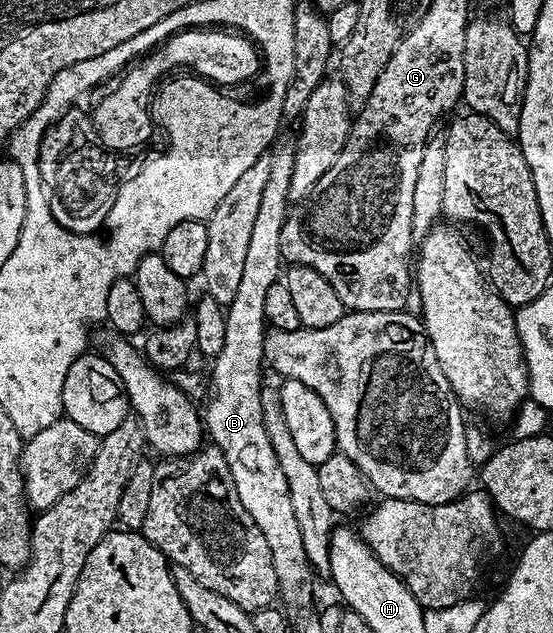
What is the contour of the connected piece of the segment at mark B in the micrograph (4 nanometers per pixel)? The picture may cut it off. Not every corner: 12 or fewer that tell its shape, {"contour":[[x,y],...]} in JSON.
{"contour":[[294,146],[272,154],[203,409],[284,604],[309,556],[267,437],[267,291],[283,273]]}

